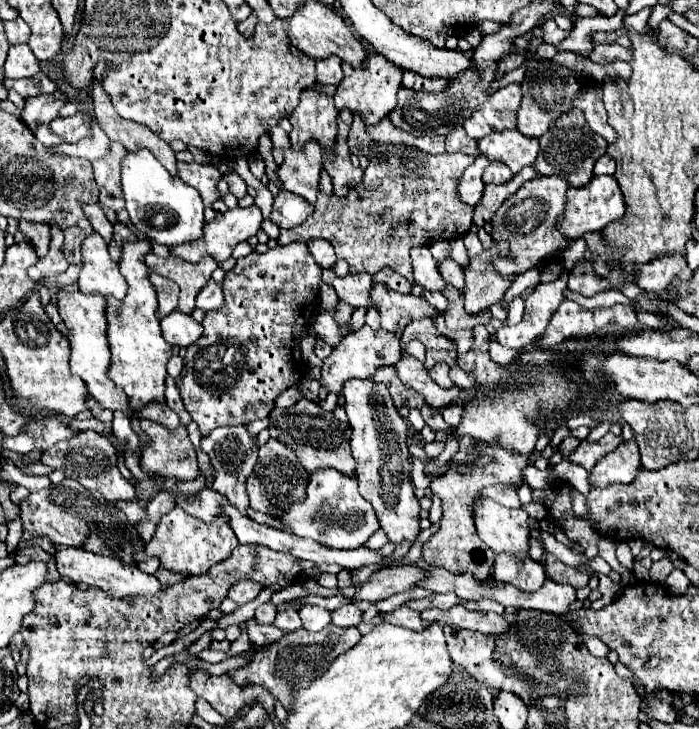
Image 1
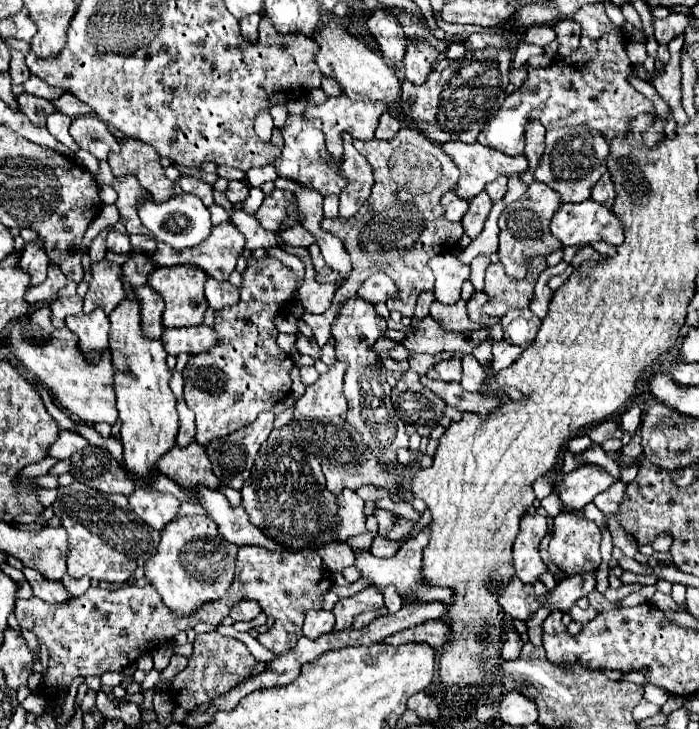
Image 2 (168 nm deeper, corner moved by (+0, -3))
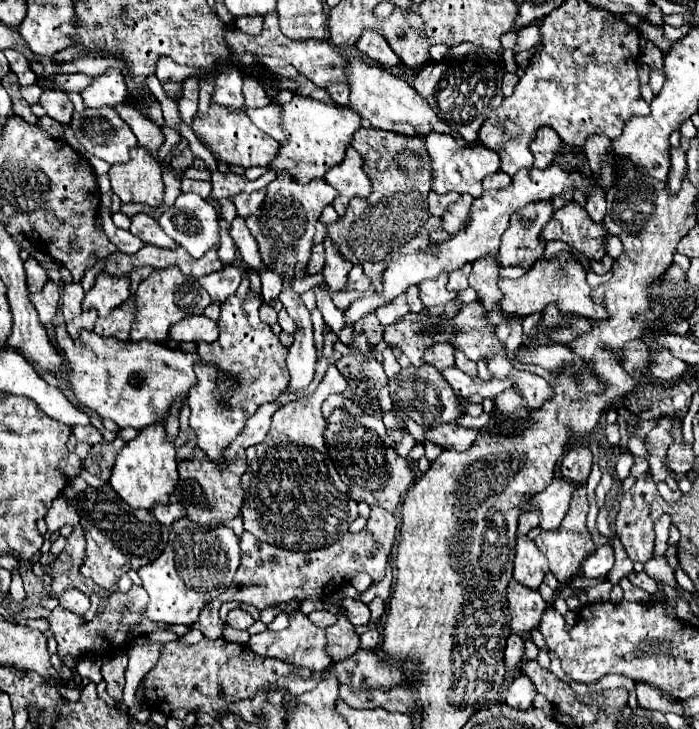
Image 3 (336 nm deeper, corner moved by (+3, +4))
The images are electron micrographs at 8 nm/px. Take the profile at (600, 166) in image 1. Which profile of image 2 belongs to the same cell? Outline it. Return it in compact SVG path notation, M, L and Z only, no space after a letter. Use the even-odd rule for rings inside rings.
M610 173L602 175L602 179L592 187L592 199L606 205L608 209L612 209L614 203L614 187L610 183Z

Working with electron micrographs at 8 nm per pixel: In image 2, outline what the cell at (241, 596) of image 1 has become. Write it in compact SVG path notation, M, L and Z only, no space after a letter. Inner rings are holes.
M242 601L242 603L236 603L230 611L230 617L234 621L254 621L256 617L260 615L260 607L258 603L250 603L250 601Z

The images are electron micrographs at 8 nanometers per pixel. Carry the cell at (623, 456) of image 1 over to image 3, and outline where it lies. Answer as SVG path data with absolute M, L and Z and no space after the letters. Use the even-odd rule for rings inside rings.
M555 476L547 488L543 488L539 494L535 494L531 498L531 502L525 506L525 510L541 508L541 512L543 512L541 528L553 530L561 524L573 492L575 492L575 486L571 484L571 480L563 480L563 476Z

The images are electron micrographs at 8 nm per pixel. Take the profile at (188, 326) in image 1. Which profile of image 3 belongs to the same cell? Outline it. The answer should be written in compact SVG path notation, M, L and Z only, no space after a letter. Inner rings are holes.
M203 314L183 318L181 322L177 322L169 330L169 338L175 340L175 342L183 342L183 340L187 340L187 342L199 342L199 340L213 342L217 336L219 336L217 324Z

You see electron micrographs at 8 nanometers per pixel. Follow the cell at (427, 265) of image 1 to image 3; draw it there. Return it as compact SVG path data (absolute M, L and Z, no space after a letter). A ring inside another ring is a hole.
M465 264L463 268L455 270L449 274L449 282L447 282L447 290L453 290L453 292L461 292L467 288L467 276L471 272L471 264Z

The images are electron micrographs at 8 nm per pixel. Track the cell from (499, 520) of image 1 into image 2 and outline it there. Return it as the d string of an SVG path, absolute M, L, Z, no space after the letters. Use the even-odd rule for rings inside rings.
M524 515L520 523L520 533L514 541L514 567L522 583L536 583L540 575L548 571L548 565L540 557L540 541L546 535L546 517Z

